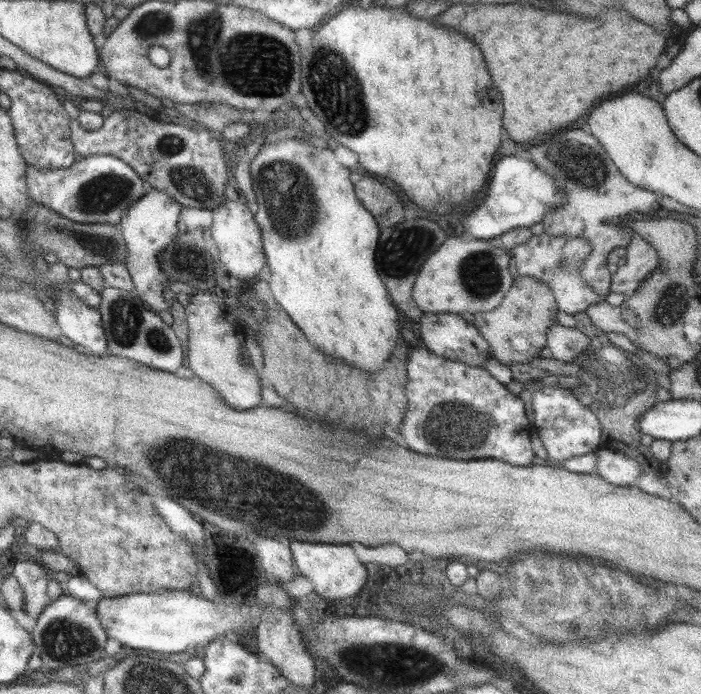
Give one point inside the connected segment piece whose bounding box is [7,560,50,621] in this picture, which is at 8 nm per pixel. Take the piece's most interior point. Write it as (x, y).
(31, 576)

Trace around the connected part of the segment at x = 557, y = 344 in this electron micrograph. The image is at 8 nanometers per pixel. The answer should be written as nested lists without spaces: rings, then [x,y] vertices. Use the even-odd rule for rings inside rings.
[[[561,324],[551,325],[546,332],[546,346],[553,359],[570,363],[589,345],[589,338],[577,328],[567,328]]]

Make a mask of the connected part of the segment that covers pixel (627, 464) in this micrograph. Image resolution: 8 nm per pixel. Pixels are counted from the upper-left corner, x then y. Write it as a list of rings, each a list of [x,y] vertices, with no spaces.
[[[599,447],[595,459],[595,474],[609,484],[627,487],[637,482],[639,474],[643,471],[642,465],[625,453]]]

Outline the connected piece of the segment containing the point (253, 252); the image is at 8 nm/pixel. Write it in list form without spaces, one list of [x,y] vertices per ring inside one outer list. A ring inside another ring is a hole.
[[[227,196],[221,206],[210,210],[212,223],[209,230],[217,250],[217,258],[226,267],[226,270],[235,278],[251,283],[255,281],[266,261],[259,227],[253,220],[253,214],[247,210],[245,202],[241,202],[241,200],[242,198],[237,198],[237,196]]]

